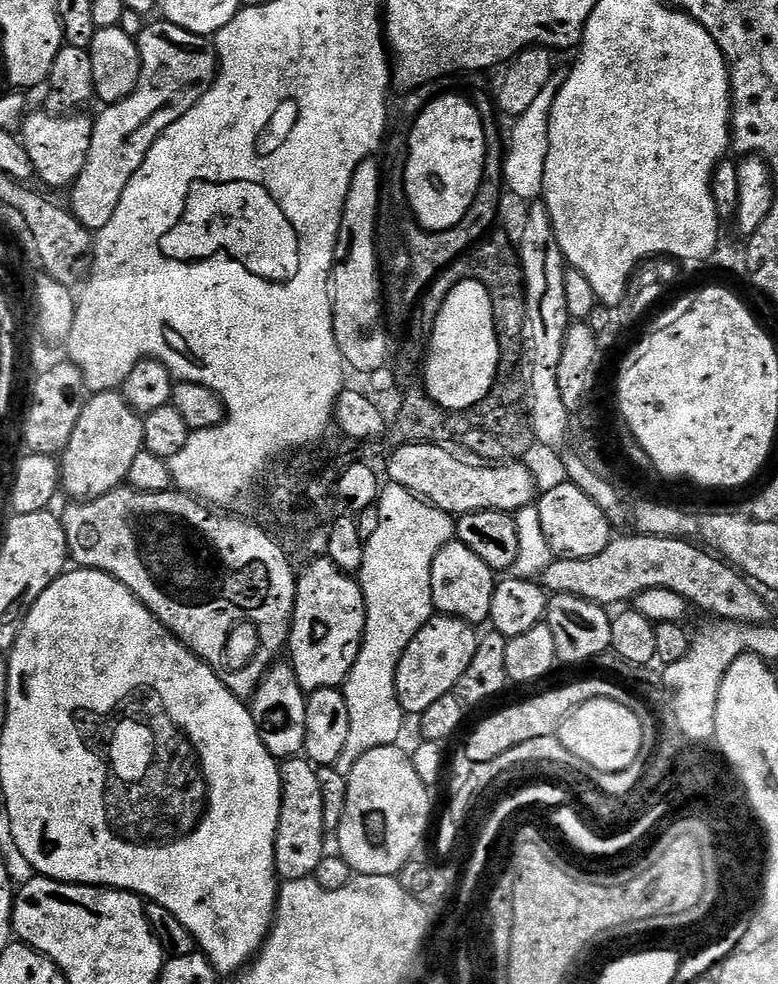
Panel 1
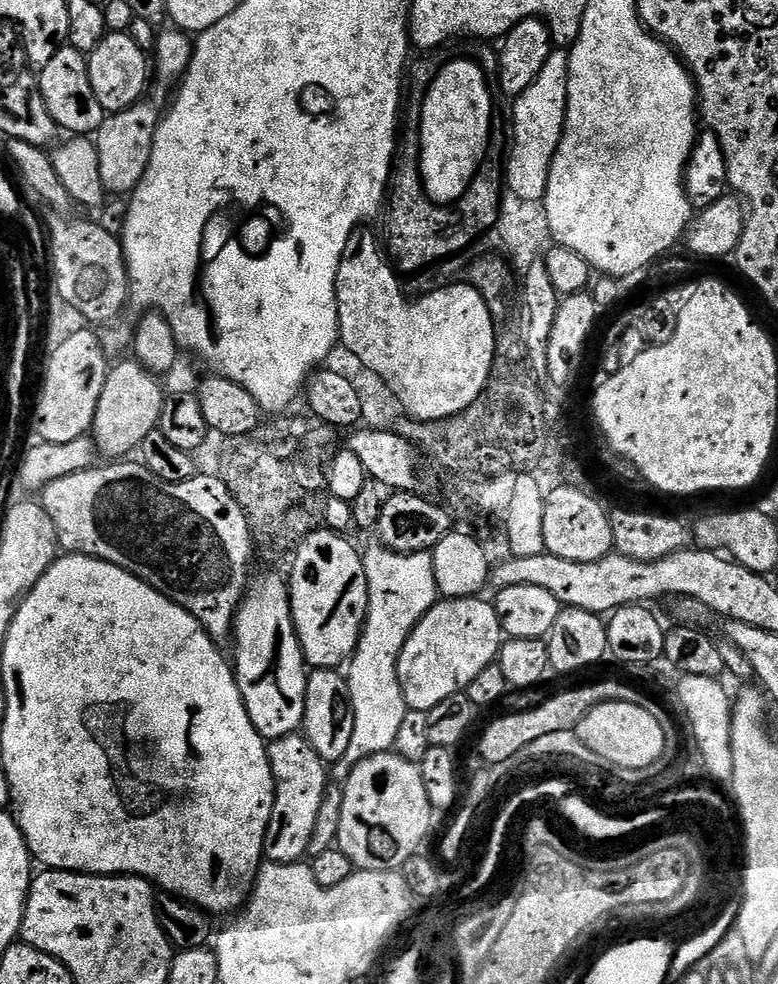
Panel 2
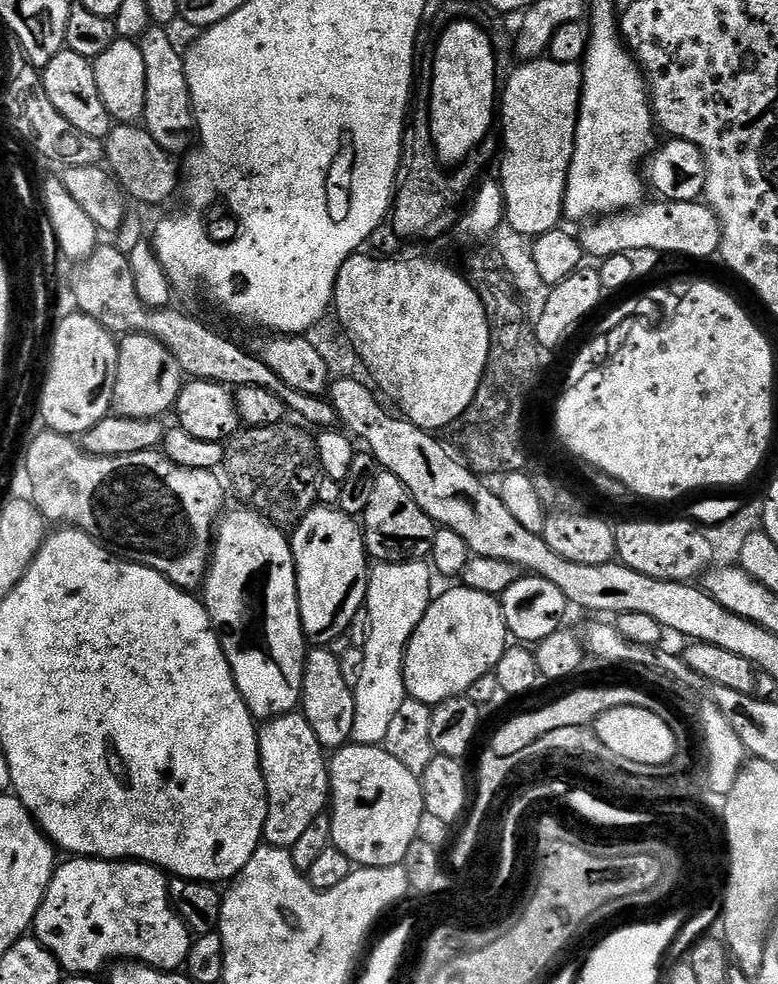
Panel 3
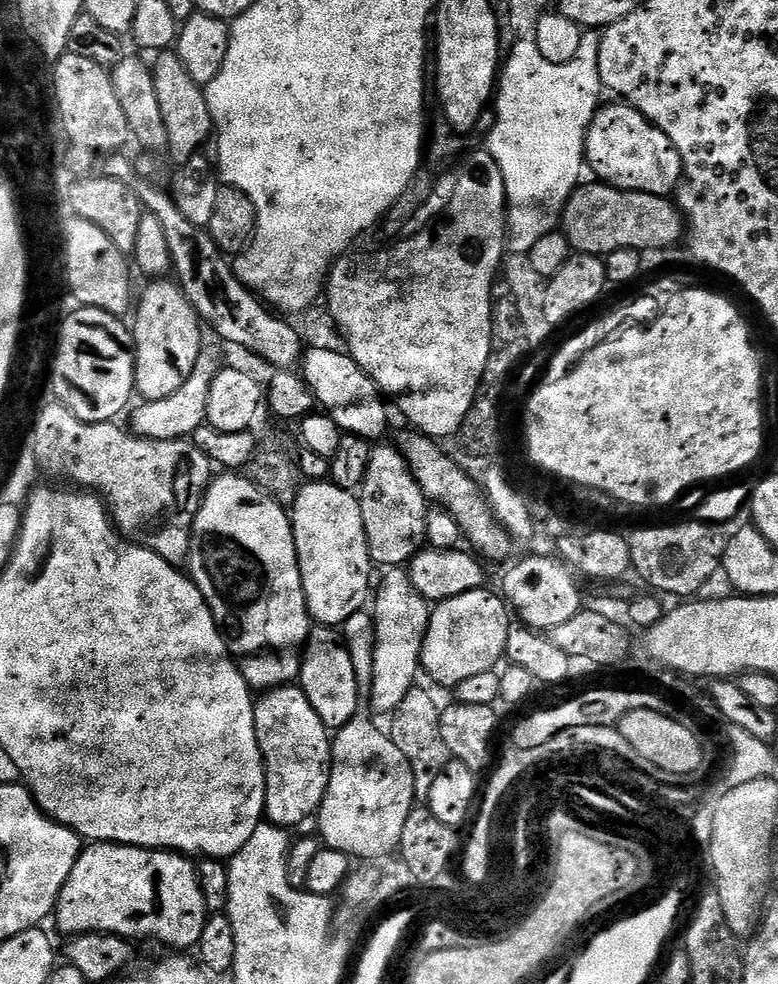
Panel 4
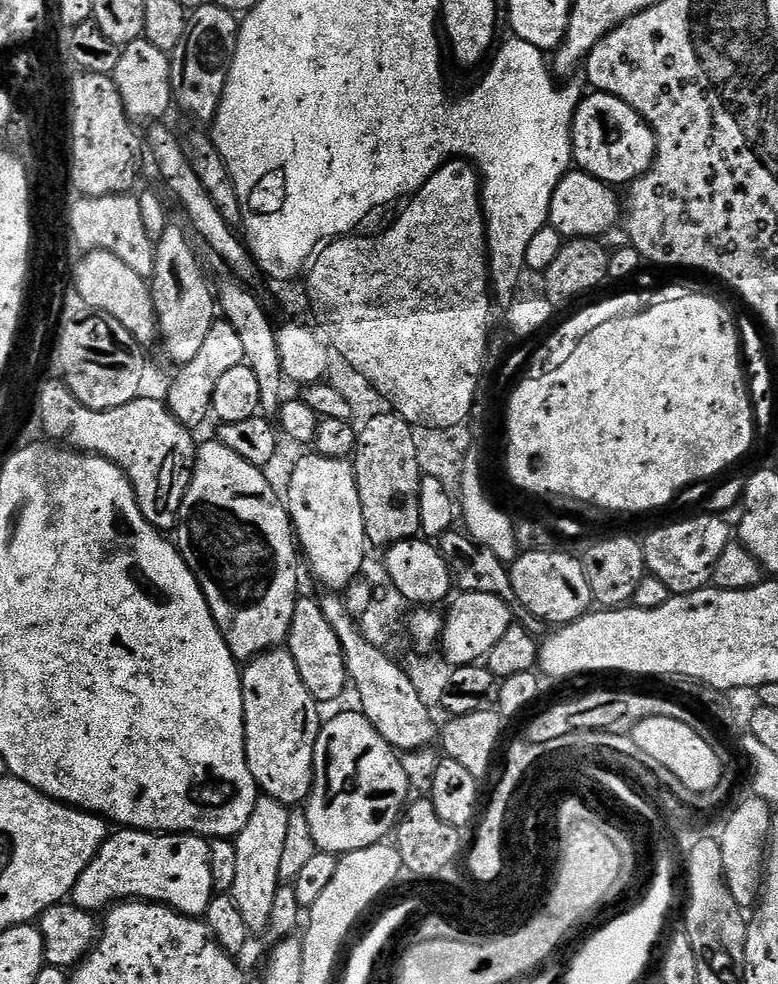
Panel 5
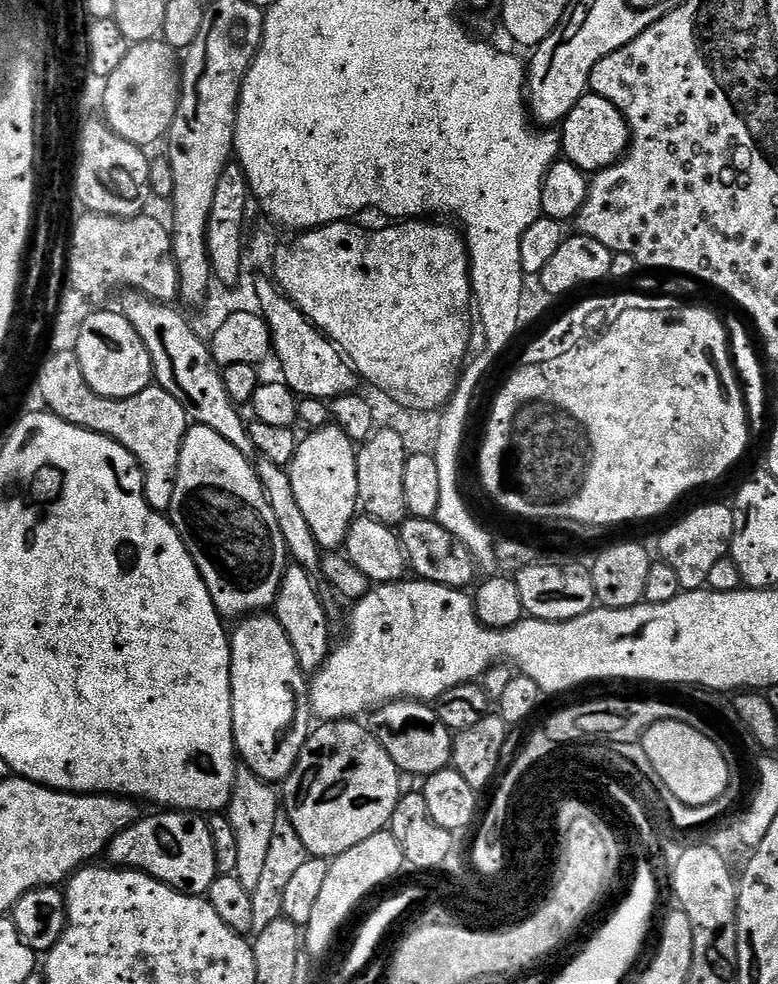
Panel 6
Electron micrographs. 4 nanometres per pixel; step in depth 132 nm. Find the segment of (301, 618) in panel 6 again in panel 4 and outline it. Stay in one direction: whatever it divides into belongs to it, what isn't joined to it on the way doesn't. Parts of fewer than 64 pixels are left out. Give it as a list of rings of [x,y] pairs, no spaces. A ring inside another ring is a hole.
[[[316,626],[309,631],[308,641],[300,658],[298,686],[306,694],[306,702],[314,706],[314,714],[330,730],[338,730],[348,722],[358,710],[358,682],[350,654],[341,637],[333,629]]]

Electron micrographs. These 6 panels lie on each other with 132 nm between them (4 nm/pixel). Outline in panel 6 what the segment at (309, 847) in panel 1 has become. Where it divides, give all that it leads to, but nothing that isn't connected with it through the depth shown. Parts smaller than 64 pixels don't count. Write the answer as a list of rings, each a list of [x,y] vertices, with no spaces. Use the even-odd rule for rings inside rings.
[[[260,614],[255,618],[244,618],[239,621],[236,629],[231,629],[230,643],[232,646],[232,725],[234,726],[234,738],[236,739],[236,751],[243,767],[249,768],[260,780],[269,782],[283,782],[288,779],[294,770],[302,750],[306,746],[308,737],[314,731],[314,713],[310,699],[310,684],[306,679],[306,673],[298,666],[298,658],[294,654],[294,646],[290,646],[290,638],[286,630],[277,622],[275,615]]]

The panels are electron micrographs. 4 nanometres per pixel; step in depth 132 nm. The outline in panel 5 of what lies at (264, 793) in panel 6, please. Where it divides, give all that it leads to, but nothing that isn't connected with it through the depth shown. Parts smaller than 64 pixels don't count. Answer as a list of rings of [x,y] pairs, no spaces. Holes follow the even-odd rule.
[[[261,795],[250,822],[246,822],[244,829],[234,837],[238,850],[238,870],[234,874],[234,886],[230,895],[234,902],[238,902],[238,910],[242,910],[246,926],[253,930],[264,930],[267,927],[275,892],[282,883],[279,859],[282,856],[282,846],[285,845],[288,816],[289,809],[285,805]]]

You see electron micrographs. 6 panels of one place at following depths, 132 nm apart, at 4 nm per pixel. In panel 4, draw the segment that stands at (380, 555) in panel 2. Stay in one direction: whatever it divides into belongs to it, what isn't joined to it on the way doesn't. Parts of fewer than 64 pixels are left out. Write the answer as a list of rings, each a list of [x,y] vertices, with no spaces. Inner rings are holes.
[[[388,570],[388,572],[384,576],[384,581],[380,584],[380,589],[375,589],[374,592],[374,600],[376,596],[376,612],[374,611],[374,621],[375,621],[375,633],[376,633],[376,645],[374,646],[373,652],[373,690],[372,690],[372,702],[371,707],[375,709],[377,713],[385,712],[385,714],[391,714],[394,712],[395,708],[398,706],[399,702],[402,701],[408,691],[417,683],[416,680],[416,672],[418,676],[418,671],[421,669],[420,667],[420,651],[422,650],[422,646],[424,645],[424,635],[426,634],[426,630],[428,629],[428,613],[430,611],[429,601],[423,600],[418,593],[412,589],[412,584],[408,581],[408,573],[404,570]]]

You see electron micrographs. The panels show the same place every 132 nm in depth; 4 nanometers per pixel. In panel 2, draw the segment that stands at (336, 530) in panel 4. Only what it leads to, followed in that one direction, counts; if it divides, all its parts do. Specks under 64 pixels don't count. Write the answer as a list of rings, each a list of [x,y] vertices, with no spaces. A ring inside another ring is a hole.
[[[327,526],[316,531],[297,544],[292,560],[292,577],[287,577],[288,599],[292,602],[292,621],[302,646],[304,663],[309,669],[335,668],[347,665],[356,651],[364,630],[364,619],[368,616],[368,583],[364,569],[364,557],[348,541],[347,535],[333,532]]]

